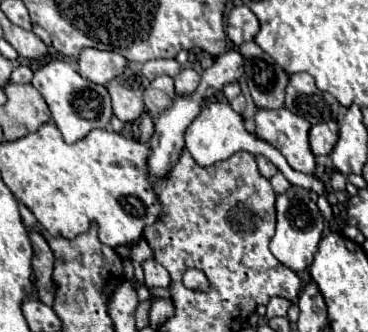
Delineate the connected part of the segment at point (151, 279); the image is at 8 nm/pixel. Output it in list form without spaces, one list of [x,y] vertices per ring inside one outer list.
[[[153,259],[145,261],[143,271],[145,271],[147,287],[171,287],[169,271],[163,265],[159,265],[157,261],[153,261]]]

